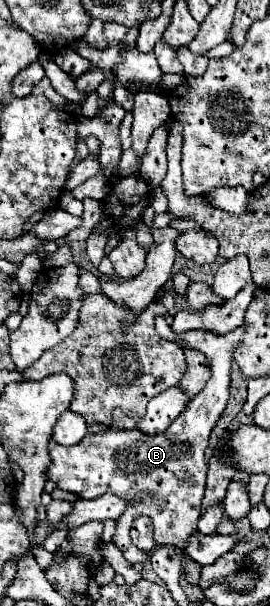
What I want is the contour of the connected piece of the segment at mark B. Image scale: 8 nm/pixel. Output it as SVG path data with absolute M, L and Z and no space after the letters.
M156 317L156 333L166 341L176 341L184 347L198 349L206 355L212 375L206 387L188 403L182 415L158 435L142 433L140 429L116 431L106 429L102 433L88 433L78 445L66 447L50 439L50 465L46 471L48 481L56 483L58 489L76 493L82 499L100 497L104 493L114 493L122 499L128 499L126 513L116 521L114 543L128 559L128 563L146 563L150 553L138 549L130 539L130 525L136 517L148 515L153 521L154 541L158 547L174 545L184 549L186 539L196 531L200 519L200 503L204 497L206 485L206 461L204 453L208 447L210 431L220 419L228 395L230 395L230 367L234 361L234 351L244 339L246 327L238 327L228 335L214 335L206 331L182 331L174 333L164 317Z

